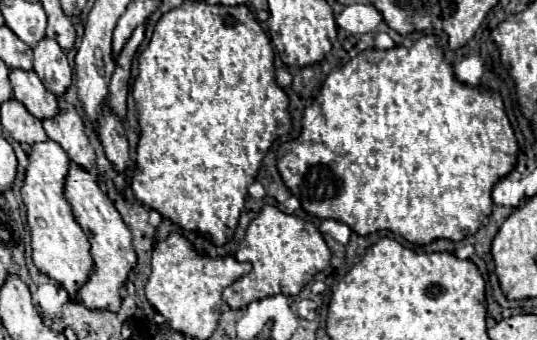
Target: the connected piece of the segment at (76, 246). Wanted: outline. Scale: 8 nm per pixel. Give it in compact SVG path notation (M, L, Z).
M48 140L32 146L28 156L30 164L26 170L22 198L28 210L28 226L32 234L32 260L34 266L56 280L70 294L72 300L78 300L80 288L88 282L94 272L94 262L90 256L90 242L80 224L76 222L72 208L64 196L64 180L68 174L70 160L60 148L60 144Z

